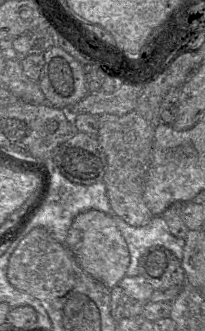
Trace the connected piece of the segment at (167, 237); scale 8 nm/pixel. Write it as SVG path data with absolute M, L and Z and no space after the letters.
M114 214L113 219L129 250L130 264L126 271L127 276L139 275L139 259L151 246L163 246L182 260L185 239L173 236L160 215L153 216L145 226L131 226Z

